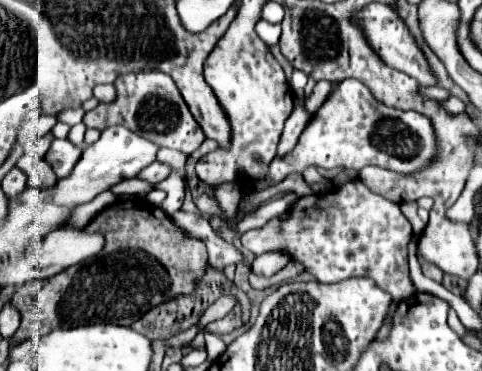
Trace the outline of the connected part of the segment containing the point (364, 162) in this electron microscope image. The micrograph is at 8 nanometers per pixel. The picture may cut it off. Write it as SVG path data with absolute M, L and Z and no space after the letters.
M343 80L337 84L337 88L333 90L333 94L325 100L325 104L311 116L307 128L301 132L297 146L285 154L283 158L275 158L269 164L269 172L267 172L267 182L269 184L277 184L281 182L285 176L293 174L293 172L303 172L309 166L319 166L319 168L345 168L345 170L355 170L359 172L365 166L381 166L393 172L419 172L423 170L427 164L431 164L435 156L435 134L433 134L433 126L429 122L427 116L413 112L413 110L399 110L399 108L391 108L379 100L375 100L375 96L371 96L371 90L361 82L361 80Z

